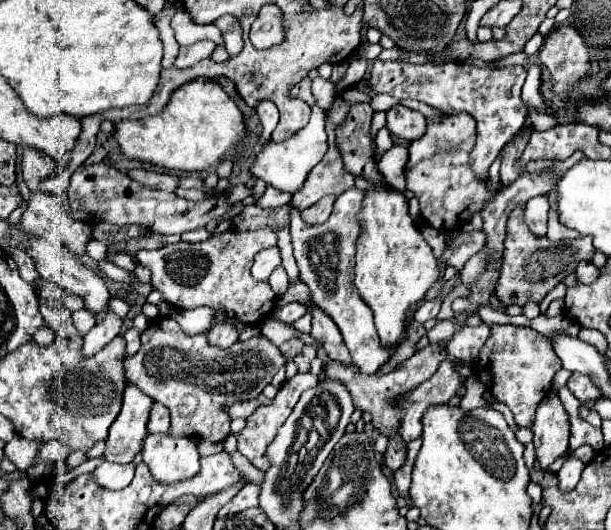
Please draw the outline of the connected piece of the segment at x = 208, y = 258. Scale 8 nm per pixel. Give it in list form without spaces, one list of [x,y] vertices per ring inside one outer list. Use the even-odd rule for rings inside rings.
[[[260,227],[256,231],[226,231],[222,235],[216,235],[204,243],[174,243],[174,245],[166,245],[162,249],[156,251],[148,251],[148,249],[140,249],[138,251],[138,261],[140,265],[148,267],[152,271],[152,285],[164,295],[164,299],[180,309],[196,309],[196,307],[210,307],[210,309],[224,309],[228,313],[234,313],[234,317],[238,321],[244,321],[248,325],[256,325],[258,321],[262,323],[264,317],[270,313],[272,309],[272,301],[276,299],[272,287],[268,285],[268,281],[256,281],[250,275],[250,267],[252,267],[252,259],[258,251],[276,245],[276,233],[270,227]]]

